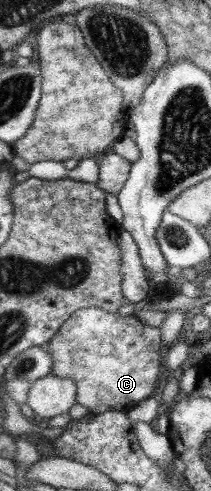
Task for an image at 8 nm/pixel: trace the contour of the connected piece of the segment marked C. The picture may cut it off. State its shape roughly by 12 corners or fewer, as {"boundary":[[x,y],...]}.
{"boundary":[[81,308],[45,346],[90,413],[152,397],[161,329]]}

